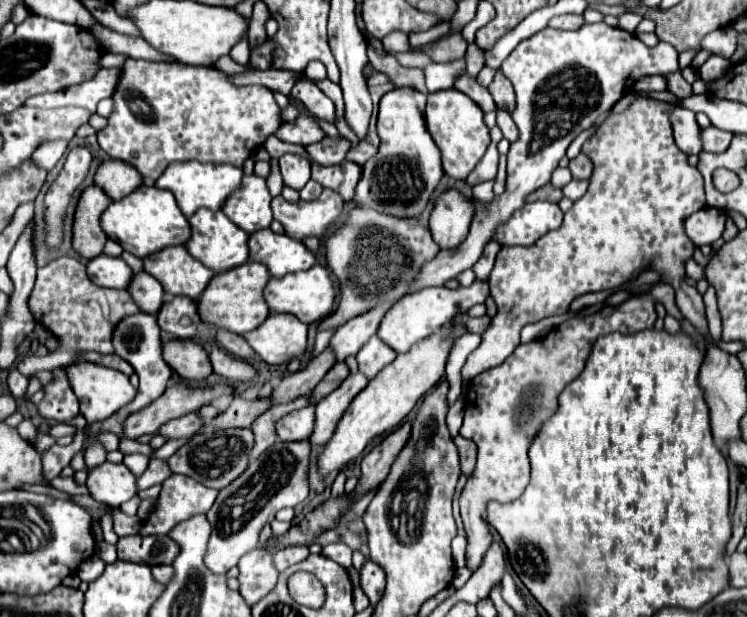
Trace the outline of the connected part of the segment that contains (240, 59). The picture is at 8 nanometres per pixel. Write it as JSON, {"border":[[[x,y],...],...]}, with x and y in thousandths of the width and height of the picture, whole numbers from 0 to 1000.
{"border":[[[327,62],[321,71],[316,71],[308,84],[308,94],[319,104],[329,104],[335,97],[335,78],[332,78],[332,65]]]}

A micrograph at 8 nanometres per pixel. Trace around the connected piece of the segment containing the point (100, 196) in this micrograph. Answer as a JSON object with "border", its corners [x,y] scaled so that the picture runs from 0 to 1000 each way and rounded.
{"border":[[[118,301],[104,324],[96,363],[96,402],[115,421],[123,421],[137,412],[142,395],[142,379],[134,370],[134,347],[145,337],[150,324],[131,305]]]}

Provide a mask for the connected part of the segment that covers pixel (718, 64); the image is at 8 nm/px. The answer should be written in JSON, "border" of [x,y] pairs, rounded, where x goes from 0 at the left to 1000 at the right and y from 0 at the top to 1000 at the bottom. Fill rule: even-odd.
{"border":[[[953,88],[953,91],[934,110],[934,117],[937,117],[937,126],[942,126],[942,130],[961,130],[961,126],[969,123],[969,117],[972,117],[975,110],[977,110],[977,100],[975,100],[972,94]]]}

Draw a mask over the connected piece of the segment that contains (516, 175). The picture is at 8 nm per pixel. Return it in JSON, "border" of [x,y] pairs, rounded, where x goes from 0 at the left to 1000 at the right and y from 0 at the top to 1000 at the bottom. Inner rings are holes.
{"border":[[[809,36],[782,39],[768,52],[728,45],[718,58],[696,68],[691,84],[669,107],[669,117],[685,133],[691,149],[691,178],[685,191],[696,211],[696,224],[680,246],[677,308],[661,318],[659,327],[635,324],[637,347],[627,386],[613,402],[589,405],[581,421],[568,428],[549,473],[570,464],[594,464],[602,451],[632,434],[664,373],[704,331],[704,318],[736,295],[760,233],[779,211],[787,211],[806,182],[817,178],[854,126],[873,120],[894,123],[905,113],[910,113],[908,84],[900,71],[881,68],[876,78],[867,78],[849,55]]]}

